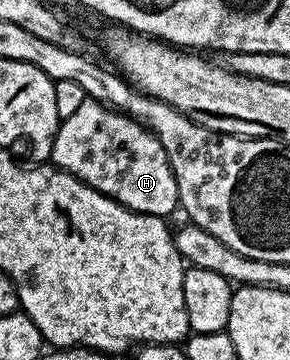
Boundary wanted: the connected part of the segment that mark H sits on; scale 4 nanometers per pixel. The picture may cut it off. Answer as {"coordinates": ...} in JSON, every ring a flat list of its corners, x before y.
{"coordinates":[[87,100,73,116,59,121,49,161,137,214,167,216,179,209,174,173,158,137,103,102]]}

